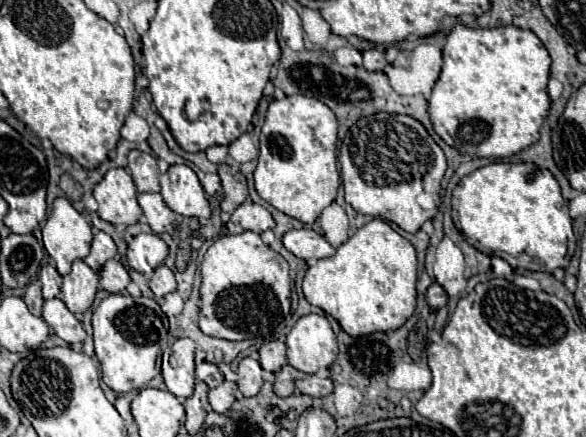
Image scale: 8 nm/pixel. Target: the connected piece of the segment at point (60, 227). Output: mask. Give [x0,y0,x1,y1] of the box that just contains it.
[43,198,93,276]

